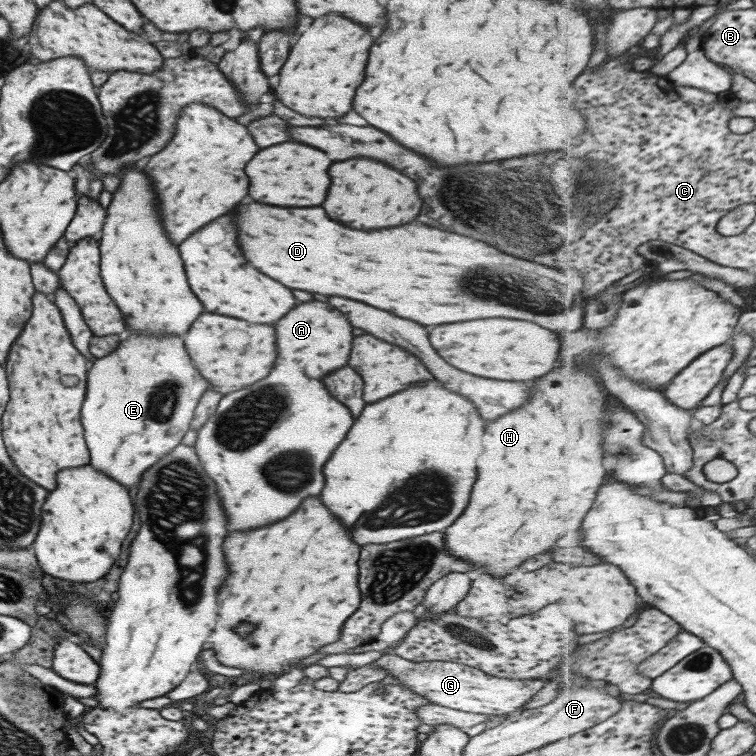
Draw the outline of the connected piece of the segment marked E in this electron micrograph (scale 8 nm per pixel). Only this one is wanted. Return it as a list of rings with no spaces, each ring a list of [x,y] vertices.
[[[147,333],[129,334],[109,356],[95,358],[87,372],[87,392],[81,406],[81,426],[88,448],[89,464],[115,479],[125,488],[137,484],[141,473],[179,444],[190,429],[195,405],[208,389],[204,379],[189,360],[181,336],[151,337]]]

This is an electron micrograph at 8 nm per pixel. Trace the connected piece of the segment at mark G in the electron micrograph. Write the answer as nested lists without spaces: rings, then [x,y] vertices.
[[[383,654],[373,663],[383,669],[394,682],[439,706],[487,716],[507,716],[521,712],[524,705],[541,688],[543,682],[534,679],[515,680],[484,674],[469,666],[451,662],[409,662],[393,654]]]

